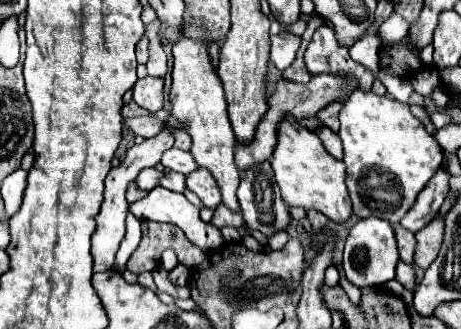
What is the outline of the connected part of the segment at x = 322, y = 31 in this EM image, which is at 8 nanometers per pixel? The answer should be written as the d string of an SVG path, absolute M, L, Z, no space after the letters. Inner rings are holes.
M323 24L315 30L313 40L307 46L305 52L305 64L311 74L319 72L343 72L343 74L353 74L359 80L361 90L371 90L371 84L375 80L373 72L359 62L355 62L349 56L347 48L341 48L333 36L331 26Z

